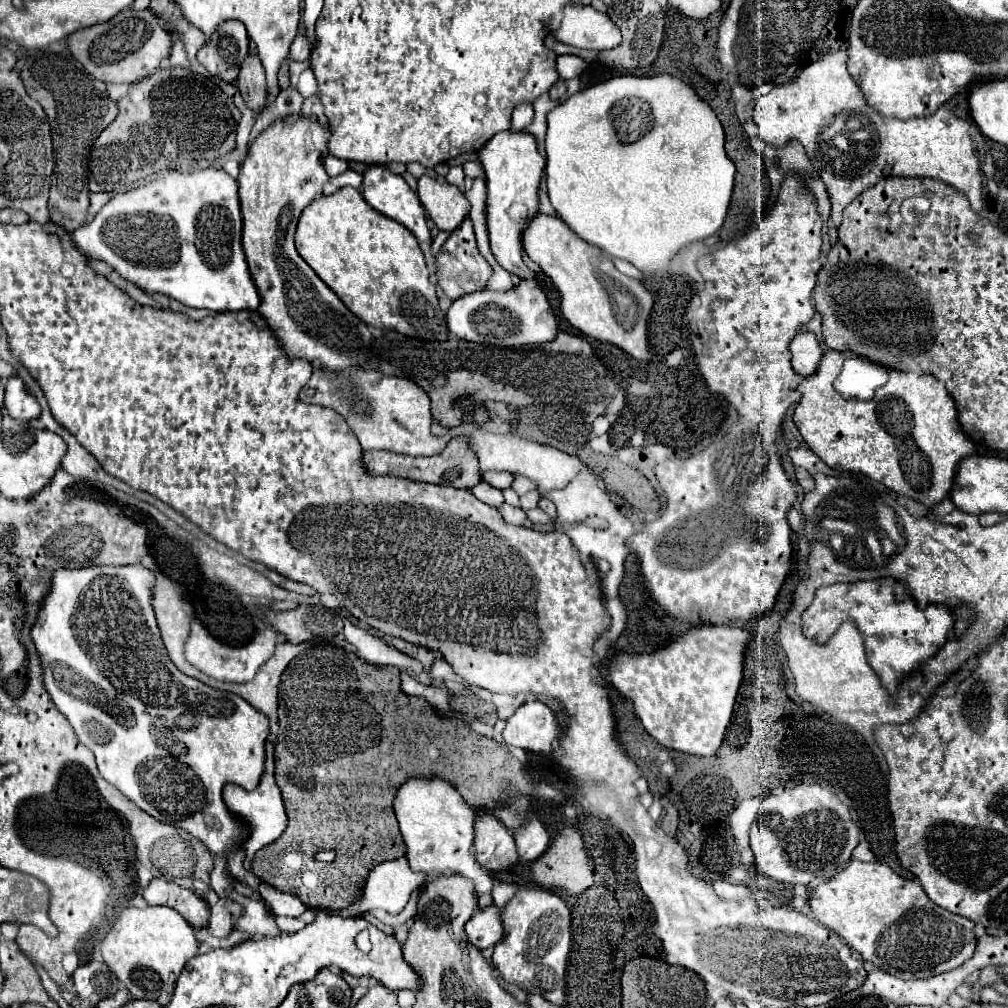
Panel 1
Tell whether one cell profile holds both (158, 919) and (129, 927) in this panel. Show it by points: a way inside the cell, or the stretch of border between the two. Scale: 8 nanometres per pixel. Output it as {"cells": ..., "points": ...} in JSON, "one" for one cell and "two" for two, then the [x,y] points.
{"cells":"one","points":[[144,928]]}

